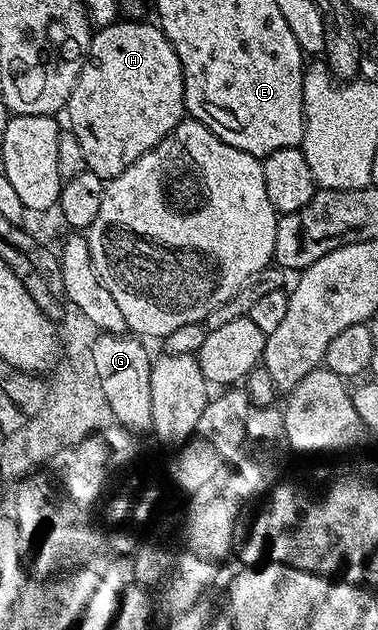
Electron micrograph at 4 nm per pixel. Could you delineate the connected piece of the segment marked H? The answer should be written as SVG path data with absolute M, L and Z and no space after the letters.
M117 19L111 25L97 28L92 34L88 58L74 83L74 91L66 106L70 131L82 146L85 170L105 179L122 175L146 151L150 151L176 124L185 120L182 63L159 24L147 25L140 19Z

